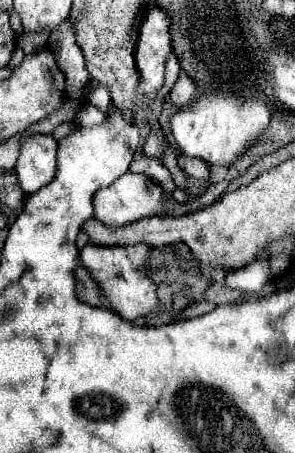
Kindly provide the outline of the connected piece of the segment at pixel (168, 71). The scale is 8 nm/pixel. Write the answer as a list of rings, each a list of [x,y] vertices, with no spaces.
[[[169,55],[169,59],[167,59],[167,67],[165,67],[165,83],[163,83],[163,87],[157,91],[157,95],[159,95],[161,99],[171,91],[171,87],[175,85],[179,73],[181,73],[181,65],[179,65],[177,57],[175,57],[175,55]]]

